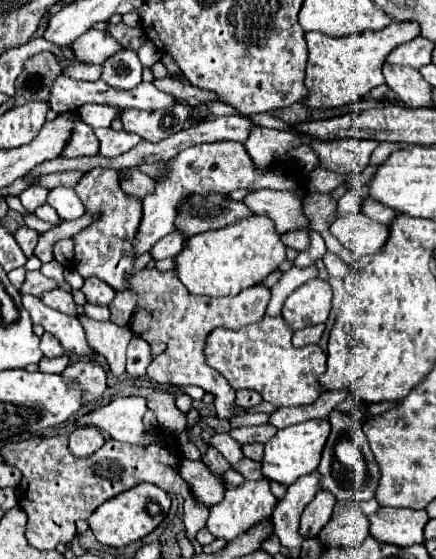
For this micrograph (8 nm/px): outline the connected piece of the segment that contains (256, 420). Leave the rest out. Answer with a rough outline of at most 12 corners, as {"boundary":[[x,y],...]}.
{"boundary":[[244,412],[232,418],[232,428],[260,426],[268,422],[268,414]]}

